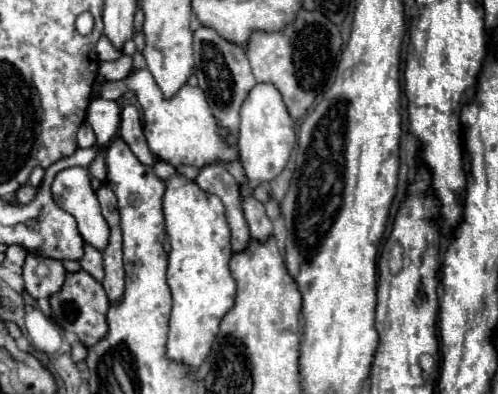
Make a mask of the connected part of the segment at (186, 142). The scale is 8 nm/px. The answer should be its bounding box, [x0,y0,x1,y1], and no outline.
[101,69,239,169]

